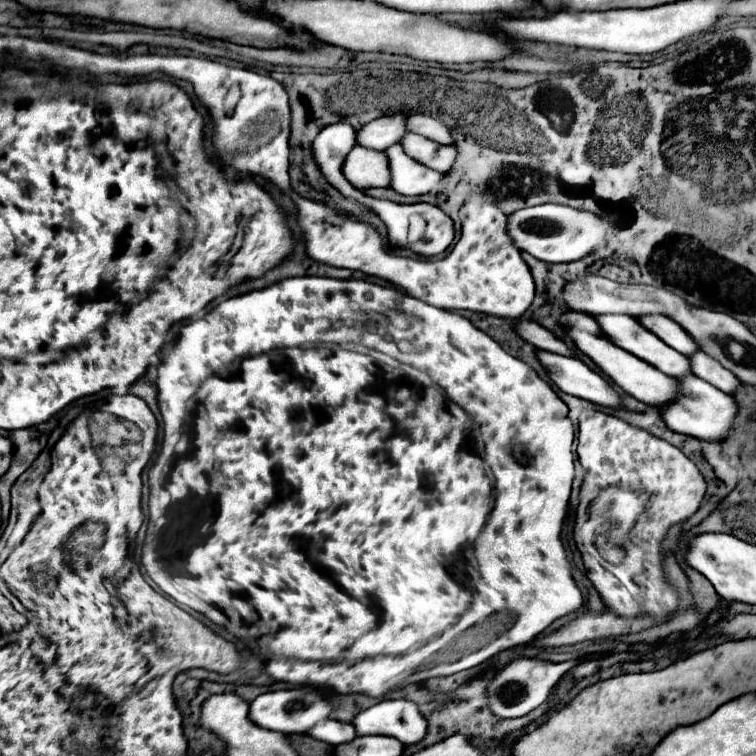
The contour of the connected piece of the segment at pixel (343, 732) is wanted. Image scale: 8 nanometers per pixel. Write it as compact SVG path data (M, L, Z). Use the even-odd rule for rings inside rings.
M330 719L326 725L316 725L316 729L312 729L312 737L320 737L320 741L332 741L332 745L342 745L356 739L356 729L352 723Z

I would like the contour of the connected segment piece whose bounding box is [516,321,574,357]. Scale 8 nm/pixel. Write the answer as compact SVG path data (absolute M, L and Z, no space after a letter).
M522 321L522 323L518 323L516 329L518 329L518 335L524 341L532 343L534 347L538 347L542 351L558 353L558 355L564 355L564 357L574 357L574 349L566 341L558 339L552 331L544 329L542 325L538 325L534 321Z

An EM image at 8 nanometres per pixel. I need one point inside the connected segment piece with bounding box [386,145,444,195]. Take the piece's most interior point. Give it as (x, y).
(409, 177)

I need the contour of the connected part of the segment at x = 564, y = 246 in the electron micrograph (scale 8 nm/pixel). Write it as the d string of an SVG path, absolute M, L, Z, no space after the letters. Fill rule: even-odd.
M558 203L520 209L510 217L512 221L508 229L512 233L512 239L516 241L516 247L520 251L528 251L530 255L546 263L570 263L586 255L592 255L606 243L608 229L616 221L616 217L612 215L596 215L586 209L576 209Z

